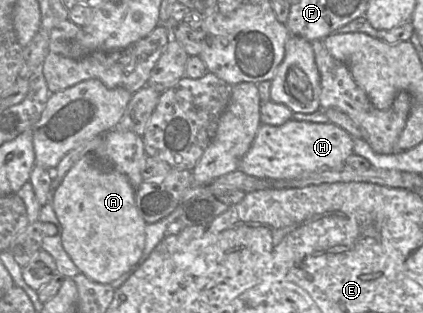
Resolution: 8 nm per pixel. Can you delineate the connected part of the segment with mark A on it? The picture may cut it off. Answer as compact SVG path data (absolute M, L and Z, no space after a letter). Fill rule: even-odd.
M85 156L65 174L59 186L51 190L49 203L60 222L62 246L80 273L92 281L110 284L139 265L143 254L147 223L136 207L136 189L128 178L113 168L98 163L94 156Z

